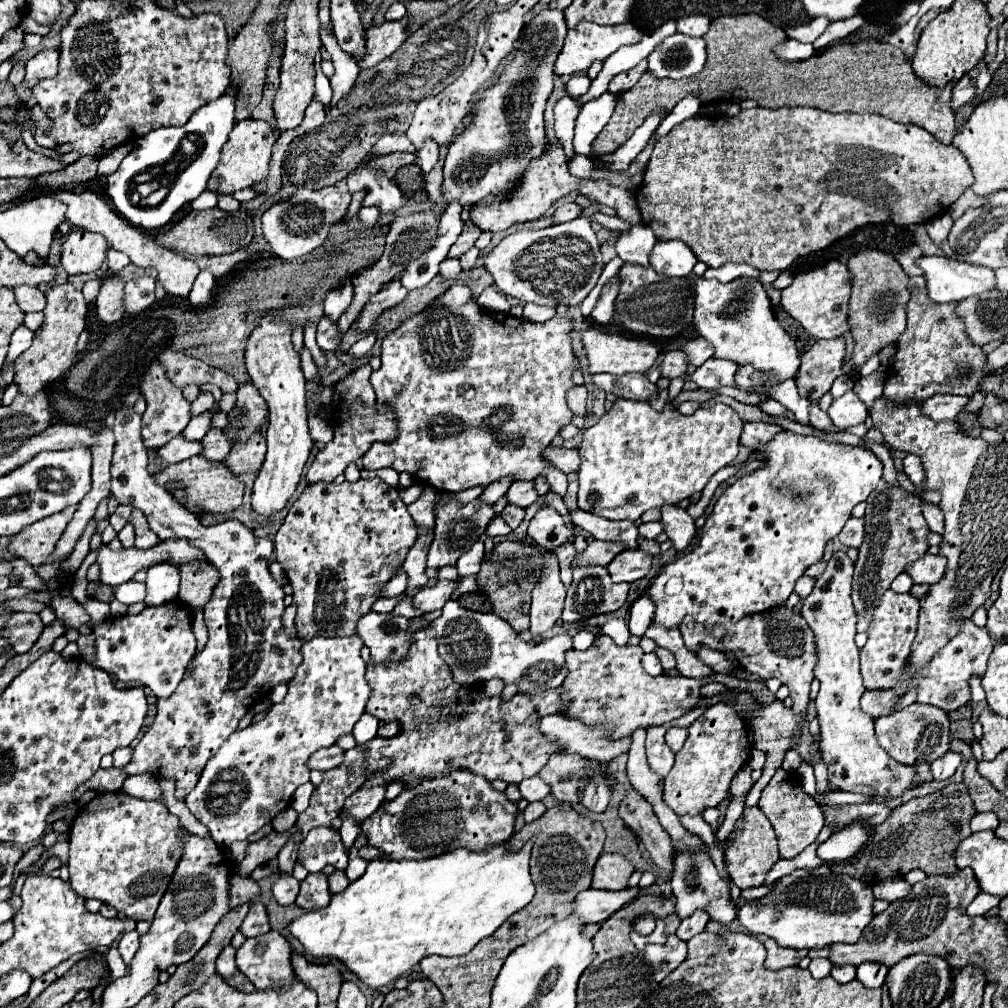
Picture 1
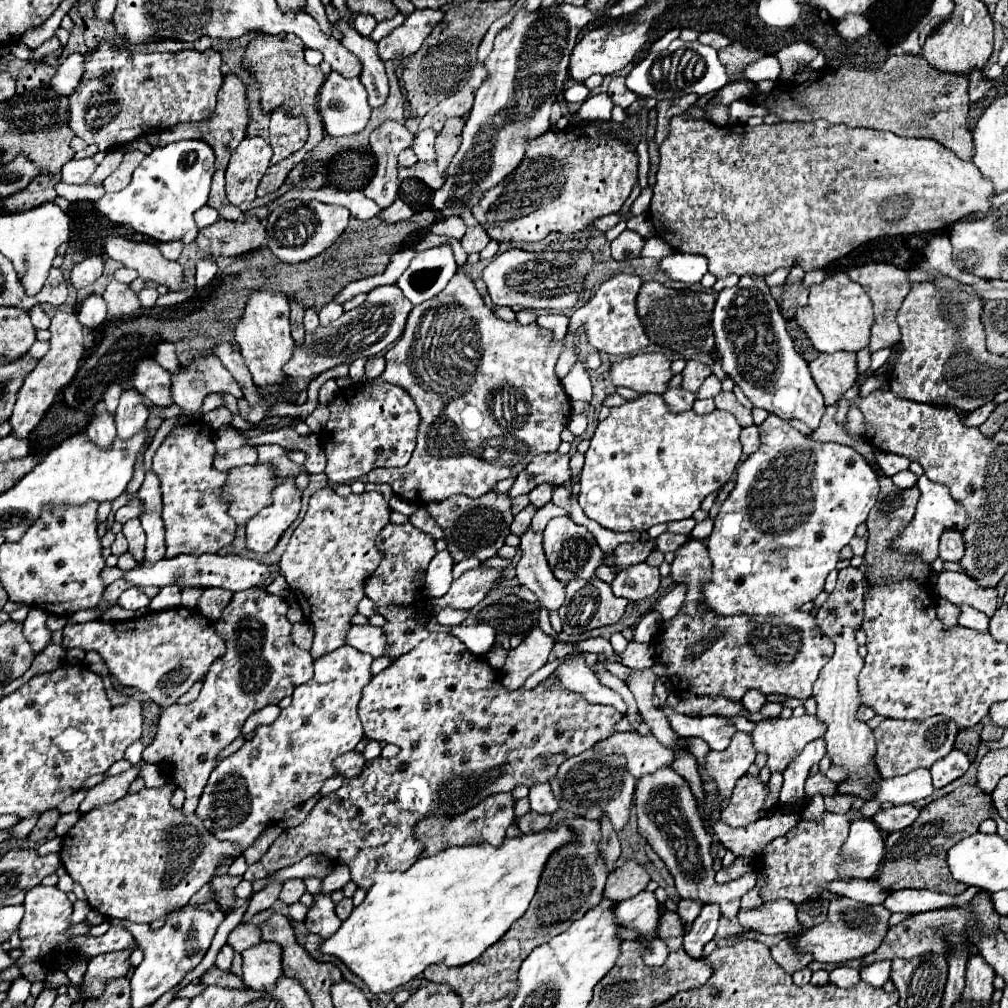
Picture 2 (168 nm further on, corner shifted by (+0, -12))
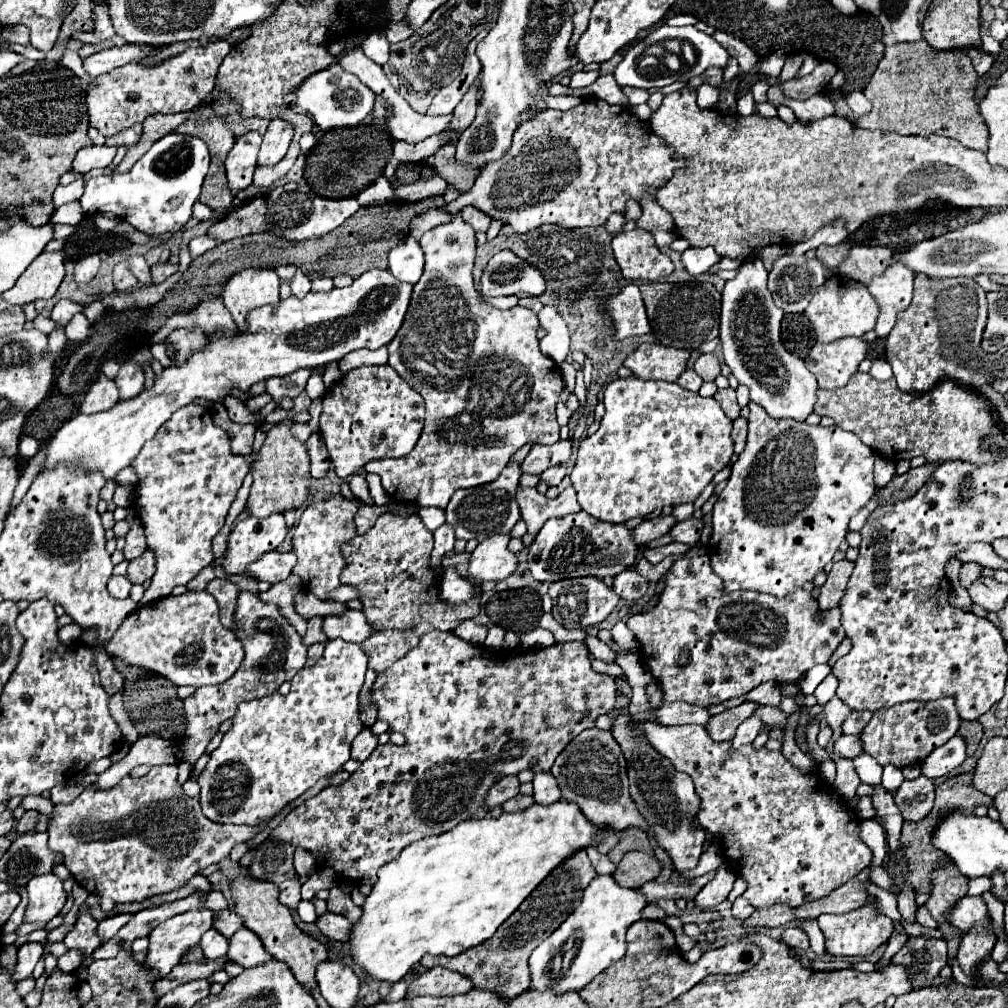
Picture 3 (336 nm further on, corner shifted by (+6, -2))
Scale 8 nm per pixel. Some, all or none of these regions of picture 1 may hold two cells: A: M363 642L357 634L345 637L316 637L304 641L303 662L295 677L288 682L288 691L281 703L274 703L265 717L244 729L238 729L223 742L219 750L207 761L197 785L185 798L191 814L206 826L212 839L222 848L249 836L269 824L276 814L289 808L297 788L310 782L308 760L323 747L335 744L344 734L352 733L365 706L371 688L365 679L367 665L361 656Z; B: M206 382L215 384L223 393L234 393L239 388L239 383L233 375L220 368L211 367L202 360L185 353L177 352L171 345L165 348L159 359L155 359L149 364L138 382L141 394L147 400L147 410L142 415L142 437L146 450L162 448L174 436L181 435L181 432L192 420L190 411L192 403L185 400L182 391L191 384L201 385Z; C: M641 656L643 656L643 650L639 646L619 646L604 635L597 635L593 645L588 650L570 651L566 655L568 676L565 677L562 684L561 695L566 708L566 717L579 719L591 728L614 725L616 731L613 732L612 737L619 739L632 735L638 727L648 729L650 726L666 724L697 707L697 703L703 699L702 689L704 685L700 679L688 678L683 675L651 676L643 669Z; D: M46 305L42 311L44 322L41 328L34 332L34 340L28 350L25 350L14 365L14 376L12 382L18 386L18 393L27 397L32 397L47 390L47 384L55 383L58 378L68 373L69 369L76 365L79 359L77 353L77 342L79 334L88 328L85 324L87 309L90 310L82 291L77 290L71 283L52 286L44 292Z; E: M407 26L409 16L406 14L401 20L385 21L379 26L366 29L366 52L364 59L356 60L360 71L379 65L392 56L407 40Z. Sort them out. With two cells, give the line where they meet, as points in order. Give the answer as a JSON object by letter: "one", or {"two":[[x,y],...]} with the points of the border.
{"A":"one","B":{"two":[[159,359],[160,364],[165,369],[166,376],[181,391]]},"C":"one","D":"one","E":"one"}

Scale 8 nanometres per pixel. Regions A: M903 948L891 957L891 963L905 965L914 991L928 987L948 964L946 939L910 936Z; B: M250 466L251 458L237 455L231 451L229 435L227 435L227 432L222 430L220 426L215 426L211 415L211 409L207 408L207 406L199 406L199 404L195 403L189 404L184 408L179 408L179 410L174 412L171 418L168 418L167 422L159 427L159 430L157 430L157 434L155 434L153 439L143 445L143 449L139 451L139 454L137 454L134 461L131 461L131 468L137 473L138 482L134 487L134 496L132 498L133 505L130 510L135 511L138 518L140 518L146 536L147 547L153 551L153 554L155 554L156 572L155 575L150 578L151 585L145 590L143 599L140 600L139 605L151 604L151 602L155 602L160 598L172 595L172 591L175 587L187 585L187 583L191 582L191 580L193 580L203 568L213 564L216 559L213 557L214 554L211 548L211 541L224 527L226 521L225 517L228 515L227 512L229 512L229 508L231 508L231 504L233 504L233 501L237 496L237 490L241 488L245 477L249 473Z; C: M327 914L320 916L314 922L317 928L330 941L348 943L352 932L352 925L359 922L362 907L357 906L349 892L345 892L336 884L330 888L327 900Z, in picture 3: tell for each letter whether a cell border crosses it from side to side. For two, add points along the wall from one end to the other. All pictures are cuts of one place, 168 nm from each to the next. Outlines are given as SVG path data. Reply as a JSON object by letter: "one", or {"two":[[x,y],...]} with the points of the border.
{"A":"one","B":"one","C":{"two":[[328,911],[344,915],[353,923]]}}

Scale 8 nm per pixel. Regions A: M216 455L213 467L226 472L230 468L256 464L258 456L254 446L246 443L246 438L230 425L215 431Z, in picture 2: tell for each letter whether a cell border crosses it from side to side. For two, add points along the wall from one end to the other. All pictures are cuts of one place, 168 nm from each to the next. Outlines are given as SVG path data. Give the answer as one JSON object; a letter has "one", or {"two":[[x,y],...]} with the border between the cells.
{"A":"one"}

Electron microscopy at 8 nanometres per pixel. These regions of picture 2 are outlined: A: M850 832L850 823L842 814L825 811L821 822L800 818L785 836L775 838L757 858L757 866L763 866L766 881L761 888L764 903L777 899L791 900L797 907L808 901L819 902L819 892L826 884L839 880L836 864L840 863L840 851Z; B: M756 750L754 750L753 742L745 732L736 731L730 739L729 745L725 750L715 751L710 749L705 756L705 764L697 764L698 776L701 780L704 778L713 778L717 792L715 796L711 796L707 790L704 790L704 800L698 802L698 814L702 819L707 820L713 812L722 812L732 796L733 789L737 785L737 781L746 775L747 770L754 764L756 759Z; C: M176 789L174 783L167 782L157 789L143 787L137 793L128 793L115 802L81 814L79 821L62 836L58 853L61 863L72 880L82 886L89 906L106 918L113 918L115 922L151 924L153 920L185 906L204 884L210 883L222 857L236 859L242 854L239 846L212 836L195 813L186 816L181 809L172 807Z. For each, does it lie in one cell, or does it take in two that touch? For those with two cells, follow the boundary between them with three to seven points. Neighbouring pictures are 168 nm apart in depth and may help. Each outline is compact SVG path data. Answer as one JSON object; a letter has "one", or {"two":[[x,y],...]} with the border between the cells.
{"A":"one","B":"one","C":"one"}

